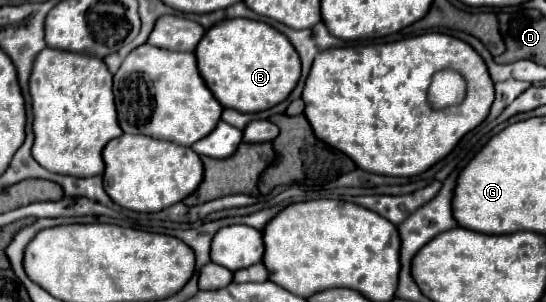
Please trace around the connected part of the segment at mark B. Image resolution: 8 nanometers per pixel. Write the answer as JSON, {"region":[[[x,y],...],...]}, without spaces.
{"region":[[[224,19],[210,27],[196,47],[196,61],[206,87],[220,105],[242,113],[278,105],[300,79],[300,57],[292,43],[274,27],[252,19]]]}

